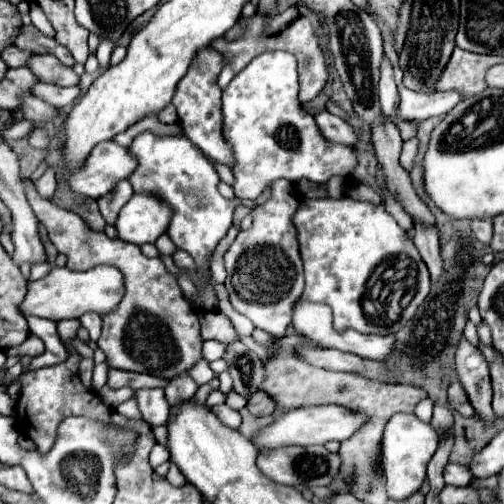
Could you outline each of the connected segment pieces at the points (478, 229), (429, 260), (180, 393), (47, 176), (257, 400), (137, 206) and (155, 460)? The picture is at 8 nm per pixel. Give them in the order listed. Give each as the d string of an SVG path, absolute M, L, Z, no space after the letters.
M474 219L470 223L470 229L474 231L474 237L480 243L484 243L484 245L490 243L490 239L492 239L492 219Z
M414 223L414 245L422 261L428 265L430 279L438 283L438 279L442 277L442 267L444 267L442 253L440 253L440 241L438 241L438 229Z
M186 375L176 377L166 387L166 399L170 405L178 405L182 401L188 401L196 393L196 389L198 389L198 385L190 377L186 377Z
M48 167L48 169L46 169L46 173L44 173L44 175L42 175L38 181L34 181L34 185L36 185L36 189L40 191L40 195L42 195L42 197L50 199L50 197L54 195L54 191L56 191L54 169L52 169L52 167Z
M262 391L254 393L250 399L248 399L248 405L246 409L252 413L252 415L272 415L276 411L276 403Z
M132 195L132 199L120 209L116 231L122 241L144 245L154 243L170 223L172 211L154 195Z
M156 443L149 455L149 463L151 467L155 469L156 467L168 461L169 459L170 454L168 449L163 445Z

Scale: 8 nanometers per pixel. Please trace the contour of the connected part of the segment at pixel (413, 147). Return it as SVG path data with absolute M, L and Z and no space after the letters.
M416 137L404 141L404 145L402 145L402 155L400 155L400 163L404 165L404 169L408 169L408 171L412 169L412 161L414 161L414 157L416 157L416 151L418 151L418 139L416 139Z

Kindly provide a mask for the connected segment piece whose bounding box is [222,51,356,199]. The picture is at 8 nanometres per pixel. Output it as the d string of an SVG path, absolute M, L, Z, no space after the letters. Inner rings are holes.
M268 51L244 67L222 93L224 137L234 147L234 193L238 199L256 199L264 187L276 179L308 179L326 183L332 175L352 177L356 155L352 147L328 143L314 123L314 117L302 109L298 99L298 71L294 55L286 51Z

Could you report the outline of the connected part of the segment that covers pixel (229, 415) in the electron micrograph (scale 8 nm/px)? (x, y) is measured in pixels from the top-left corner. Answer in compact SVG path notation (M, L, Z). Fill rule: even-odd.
M214 405L214 407L210 407L210 411L212 411L226 427L238 429L238 425L240 425L240 413L238 413L238 411L230 409L228 405Z

